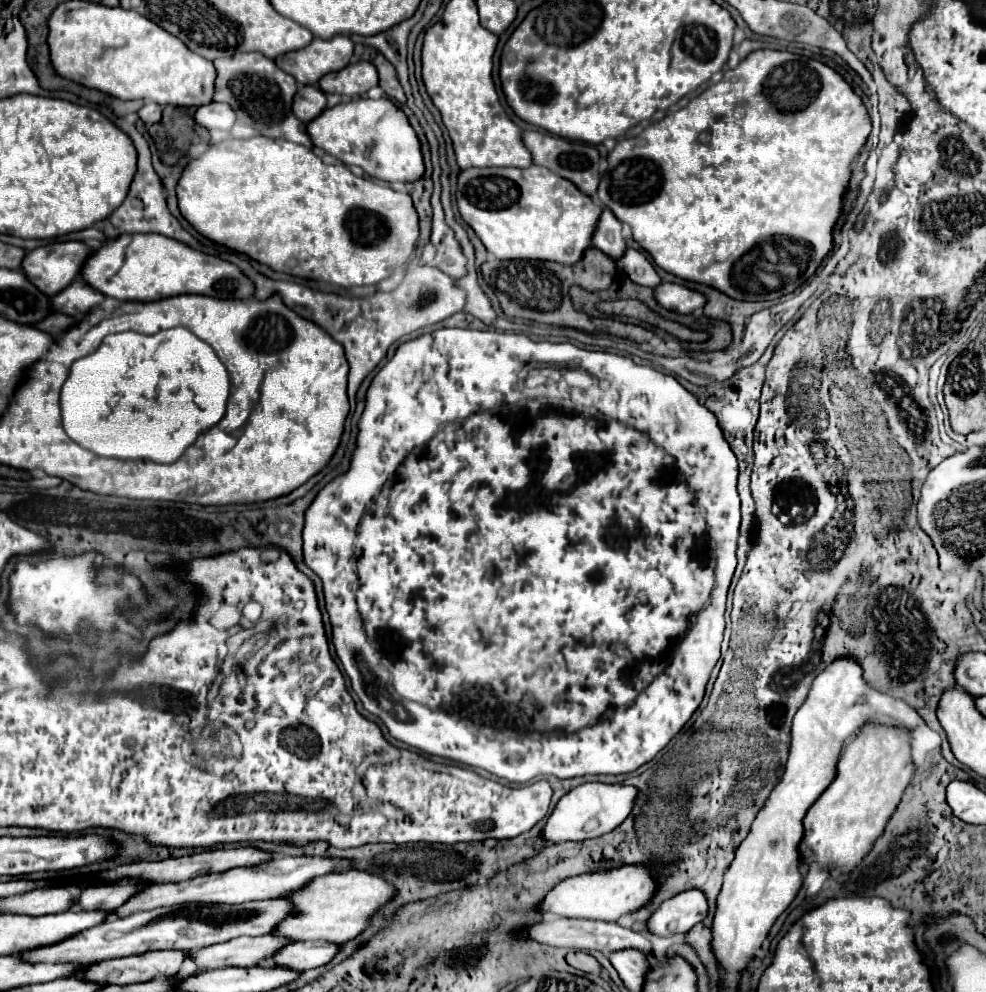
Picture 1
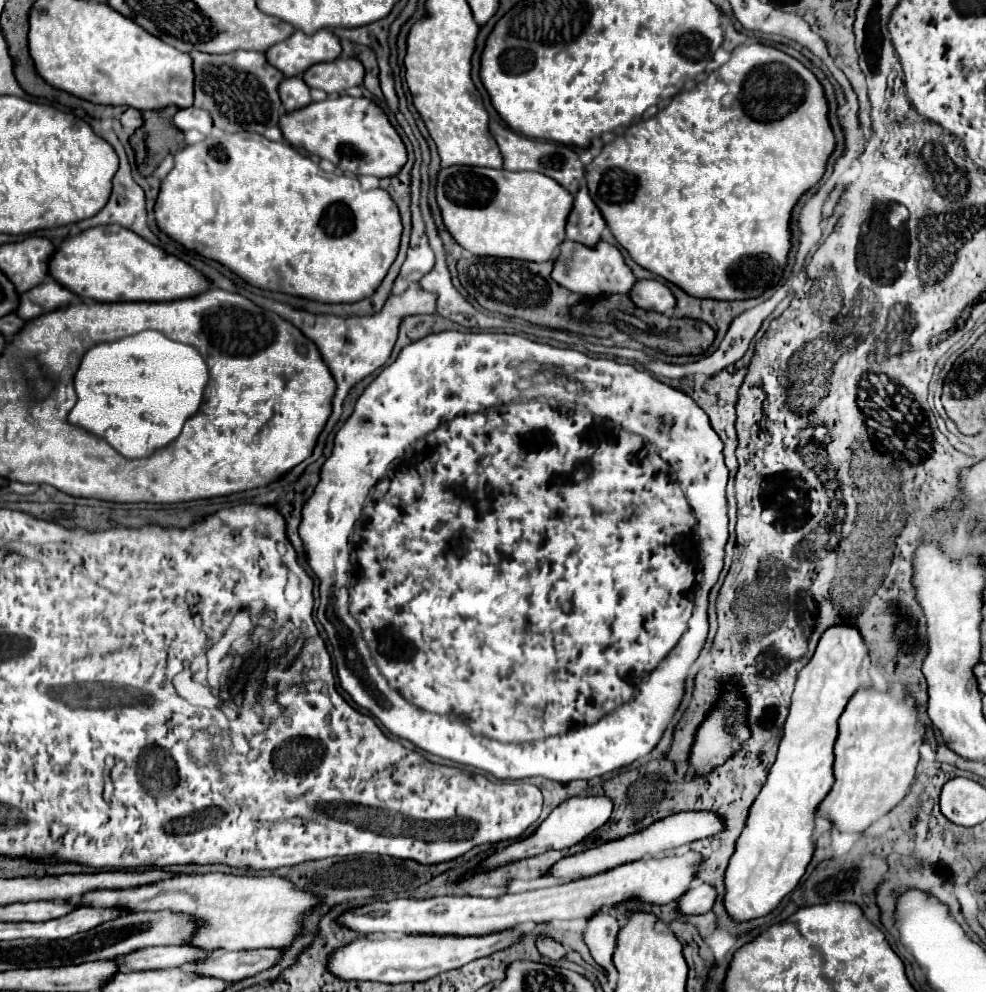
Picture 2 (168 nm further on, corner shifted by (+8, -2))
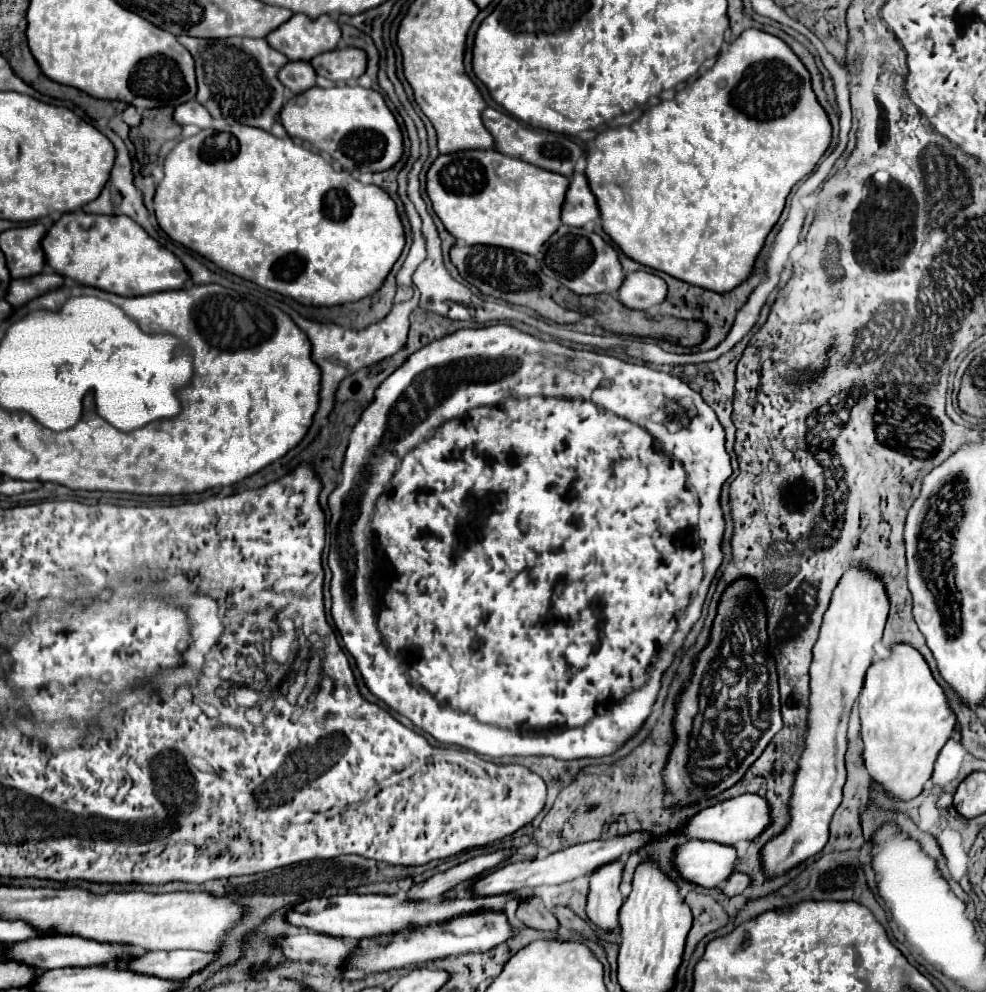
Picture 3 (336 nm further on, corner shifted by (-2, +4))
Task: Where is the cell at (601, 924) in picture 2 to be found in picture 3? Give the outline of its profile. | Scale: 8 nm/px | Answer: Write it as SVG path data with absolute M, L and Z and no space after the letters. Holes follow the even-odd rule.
M622 860L608 862L606 866L600 866L590 874L590 894L586 912L588 918L604 930L618 928L618 912L622 906L620 880Z

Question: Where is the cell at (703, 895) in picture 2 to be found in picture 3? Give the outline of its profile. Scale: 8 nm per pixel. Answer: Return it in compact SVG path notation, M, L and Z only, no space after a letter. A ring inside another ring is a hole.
M734 872L732 878L726 880L726 884L724 884L722 890L724 890L728 896L736 896L736 894L742 894L750 884L752 884L752 878L750 878L748 874Z

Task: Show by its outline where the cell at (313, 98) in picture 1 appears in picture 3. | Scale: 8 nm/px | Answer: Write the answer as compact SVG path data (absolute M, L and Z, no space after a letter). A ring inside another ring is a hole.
M306 60L286 62L278 72L278 80L286 88L290 88L294 94L302 94L314 86L316 74L314 74L314 68L310 66L310 62L306 62Z

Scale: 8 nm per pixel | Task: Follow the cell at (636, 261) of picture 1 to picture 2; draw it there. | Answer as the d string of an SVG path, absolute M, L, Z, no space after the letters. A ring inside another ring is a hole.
M566 240L564 244L560 244L560 248L554 252L556 264L552 270L552 278L572 290L572 292L580 292L584 296L600 296L600 294L628 294L632 290L632 286L638 282L638 278L634 276L632 268L624 262L622 252L608 244L608 242L600 242L594 248L576 244L572 240Z

